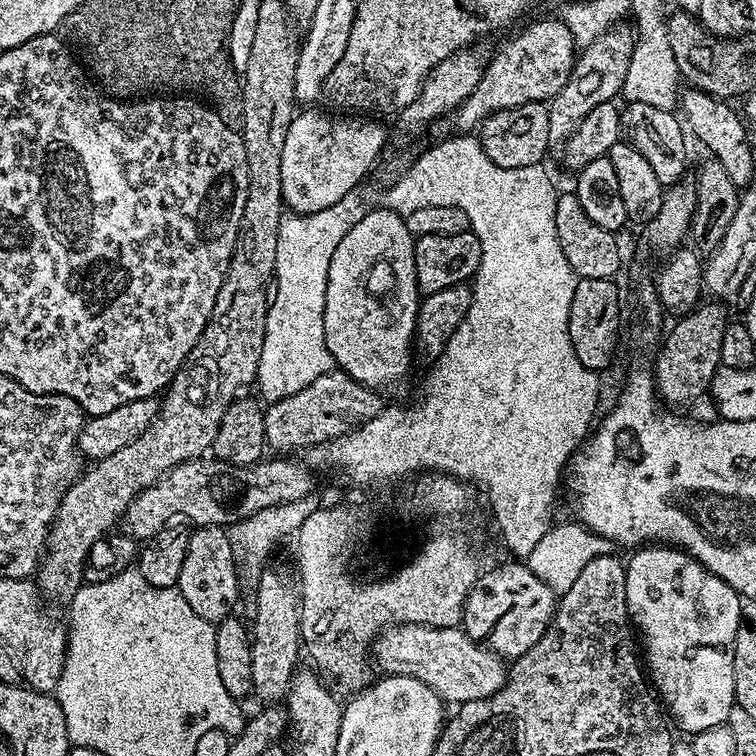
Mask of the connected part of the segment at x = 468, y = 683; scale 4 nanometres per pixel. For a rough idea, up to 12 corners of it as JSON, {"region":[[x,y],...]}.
{"region":[[398,624],[370,645],[384,676],[452,706],[508,679],[463,627]]}

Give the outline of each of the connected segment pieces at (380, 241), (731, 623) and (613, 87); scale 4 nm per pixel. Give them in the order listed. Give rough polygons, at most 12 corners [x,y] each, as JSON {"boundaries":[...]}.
{"boundaries":[[[373,207],[338,242],[325,338],[384,390],[414,357],[416,240]],[[682,548],[626,560],[650,680],[684,734],[736,707],[741,596]],[[606,29],[547,101],[549,145],[623,93],[636,37]]]}

